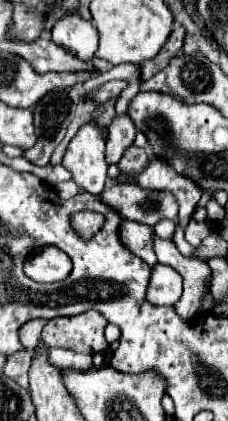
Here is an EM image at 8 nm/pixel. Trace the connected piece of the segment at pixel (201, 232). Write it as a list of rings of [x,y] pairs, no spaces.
[[[191,219],[191,223],[189,223],[187,229],[185,229],[185,241],[187,241],[189,245],[193,245],[193,247],[197,247],[207,235],[209,235],[207,225],[205,225],[205,223],[197,223],[197,221],[193,221],[193,219]]]

